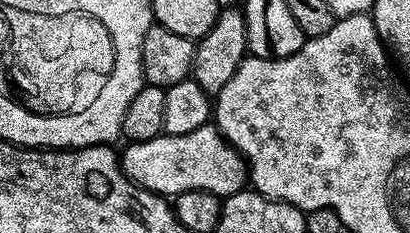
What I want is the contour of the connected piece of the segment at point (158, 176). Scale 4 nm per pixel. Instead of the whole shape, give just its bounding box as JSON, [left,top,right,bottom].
[122,123,248,198]

